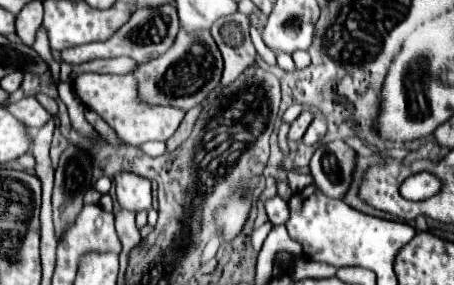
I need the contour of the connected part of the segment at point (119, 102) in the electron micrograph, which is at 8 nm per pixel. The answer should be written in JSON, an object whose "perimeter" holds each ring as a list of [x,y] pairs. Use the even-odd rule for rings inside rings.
{"perimeter":[[[84,73],[74,79],[74,89],[80,95],[82,103],[94,111],[122,137],[122,141],[130,145],[142,145],[146,141],[166,141],[178,129],[184,119],[184,111],[176,107],[150,107],[142,105],[136,97],[136,79],[132,77],[114,77],[114,75],[98,75]]]}

